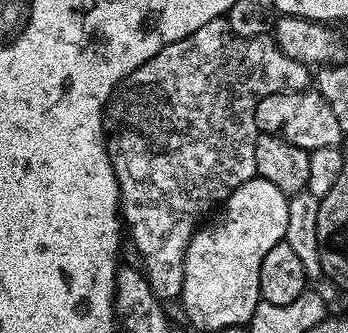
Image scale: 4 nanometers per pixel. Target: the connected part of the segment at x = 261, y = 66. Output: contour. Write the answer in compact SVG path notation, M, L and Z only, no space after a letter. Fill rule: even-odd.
M216 18L211 24L203 24L199 32L167 44L163 52L135 68L114 90L105 107L109 159L119 184L123 222L128 237L129 234L133 237L133 246L141 257L140 265L154 296L162 300L180 299L185 253L194 232L239 184L256 175L255 144L259 131L255 108L259 100L272 94L304 90L310 82L310 67L291 60L272 37L244 38L231 32L225 18Z

